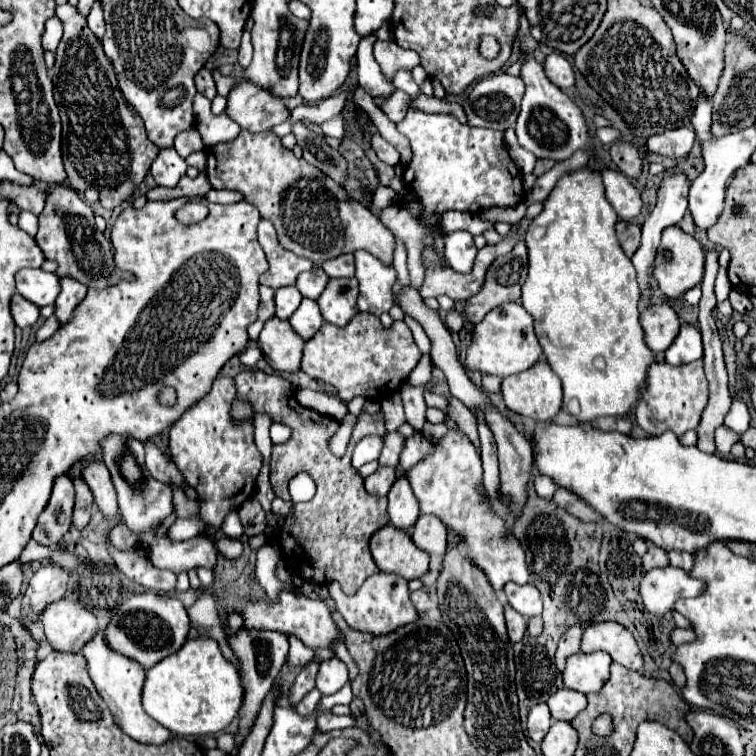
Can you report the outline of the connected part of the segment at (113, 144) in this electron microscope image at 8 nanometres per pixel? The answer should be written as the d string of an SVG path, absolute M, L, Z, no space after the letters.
M69 4L57 6L55 14L65 26L53 70L55 102L63 122L61 152L67 172L65 182L75 190L95 188L101 196L101 206L113 210L145 180L151 162L159 154L159 146L147 138L141 116L123 98L111 60L105 56L101 40L89 30L87 18Z

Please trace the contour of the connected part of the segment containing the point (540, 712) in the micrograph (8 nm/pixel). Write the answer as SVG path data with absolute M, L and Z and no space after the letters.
M537 704L529 710L529 716L527 716L527 730L529 730L529 736L539 744L543 740L543 736L547 734L549 726L551 726L553 718L551 718L551 712L547 708L547 704Z

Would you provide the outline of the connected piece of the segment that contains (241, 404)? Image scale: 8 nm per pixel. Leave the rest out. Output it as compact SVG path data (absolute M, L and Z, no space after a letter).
M243 370L241 374L235 376L235 384L239 398L233 402L233 412L231 412L235 420L251 420L255 412L267 412L273 418L273 422L283 422L293 430L289 442L273 444L269 466L271 466L271 486L275 494L283 500L289 500L287 484L299 472L307 472L317 484L317 492L309 502L293 506L295 522L285 522L285 528L281 532L281 540L285 540L285 536L297 538L305 548L305 556L309 556L309 566L305 566L303 560L303 568L297 568L295 572L317 584L337 580L345 594L349 596L355 594L371 574L379 572L369 552L369 538L373 532L377 532L389 522L389 516L387 516L387 500L379 500L377 496L365 490L361 476L351 466L351 454L355 444L363 436L369 434L385 436L383 414L373 416L361 412L359 424L355 424L353 428L347 452L343 456L335 456L329 450L329 440L337 432L339 422L311 408L303 408L295 400L291 382L287 382L281 376L269 376L261 370Z

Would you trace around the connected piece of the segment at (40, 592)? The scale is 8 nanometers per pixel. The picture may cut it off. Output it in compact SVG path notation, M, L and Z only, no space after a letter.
M41 568L29 582L25 596L23 596L23 606L21 606L21 616L19 622L27 628L33 622L41 618L45 608L65 596L67 588L67 572L61 568Z

